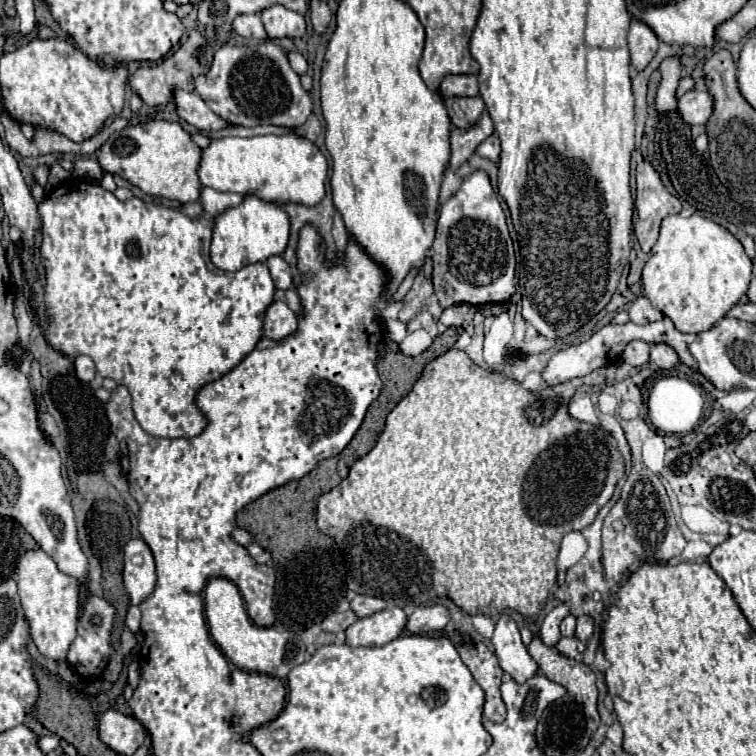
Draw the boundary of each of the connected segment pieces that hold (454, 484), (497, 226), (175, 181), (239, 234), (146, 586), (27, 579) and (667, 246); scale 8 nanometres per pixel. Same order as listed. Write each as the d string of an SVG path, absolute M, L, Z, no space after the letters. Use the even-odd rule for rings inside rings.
M448 350L446 354L428 362L410 394L402 402L398 402L394 410L388 414L386 426L378 436L374 448L366 456L356 460L356 464L350 468L350 474L338 486L334 486L330 492L318 498L316 522L320 532L334 538L336 544L352 558L352 574L348 578L348 588L354 594L386 598L390 606L402 608L408 608L412 604L424 606L436 596L448 596L456 606L460 606L470 616L484 614L496 618L504 610L516 610L522 616L538 614L546 606L546 600L552 588L556 586L556 558L562 536L566 536L572 530L584 530L586 526L590 526L598 510L612 498L618 480L624 476L624 460L616 450L614 440L602 428L570 418L566 410L572 394L580 386L592 386L598 382L610 382L610 378L606 378L606 372L594 370L588 376L574 378L558 386L548 386L542 390L542 394L532 394L512 378L476 366L464 350Z
M476 170L474 174L470 174L462 182L460 190L442 204L430 258L434 262L434 294L442 308L450 308L462 302L472 306L506 302L514 294L516 258L512 238L508 234L502 206L484 170Z
M152 120L114 132L98 150L98 164L104 172L126 178L130 184L138 186L150 196L188 204L198 200L202 190L196 174L200 164L200 148L192 142L190 134L184 132L184 128L176 122Z
M246 196L240 206L228 208L214 218L210 258L216 268L226 272L236 272L252 262L266 262L274 254L282 254L288 244L290 220L286 212L258 196Z
M130 538L124 546L124 584L132 604L140 604L154 590L156 562L142 538Z
M32 550L18 562L18 594L24 608L24 618L30 626L30 638L38 646L40 654L54 662L64 662L68 648L76 638L76 622L80 612L78 582L72 576L62 574L48 554L42 550Z
M674 214L662 220L658 242L654 244L650 260L646 262L642 272L642 290L644 296L650 298L652 306L658 308L664 316L668 316L680 332L696 334L712 328L720 318L728 314L728 310L734 304L738 304L738 300L748 290L750 278L752 278L752 260L746 256L742 244L726 228L698 214L688 218Z

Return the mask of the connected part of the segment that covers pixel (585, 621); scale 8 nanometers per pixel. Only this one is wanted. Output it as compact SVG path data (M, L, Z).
M580 616L578 618L578 624L576 624L576 638L586 642L590 636L592 636L592 630L594 630L594 622L590 616Z

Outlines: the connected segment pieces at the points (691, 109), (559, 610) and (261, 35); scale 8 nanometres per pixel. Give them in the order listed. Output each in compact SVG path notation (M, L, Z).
M690 90L678 100L678 112L686 124L706 124L712 114L712 96L704 90Z
M558 604L558 606L544 618L544 622L542 622L540 630L538 630L538 636L540 636L540 640L542 640L544 644L556 646L556 642L560 640L560 630L558 630L558 626L560 626L562 618L568 616L568 614L570 614L568 606L566 606L566 604Z
M244 14L244 16L238 16L234 22L232 22L232 28L238 36L242 38L248 38L248 40L264 40L266 38L266 30L264 30L264 24L260 20L260 14Z

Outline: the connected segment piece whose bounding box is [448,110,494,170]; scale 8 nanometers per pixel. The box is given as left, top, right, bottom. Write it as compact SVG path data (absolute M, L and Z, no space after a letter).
M486 110L480 116L480 120L476 124L472 124L470 128L466 128L466 130L460 130L460 128L452 130L452 134L450 134L450 150L452 152L450 152L448 168L450 170L458 170L458 166L462 162L466 162L474 154L478 144L482 144L492 132L494 132L492 120L490 120Z

